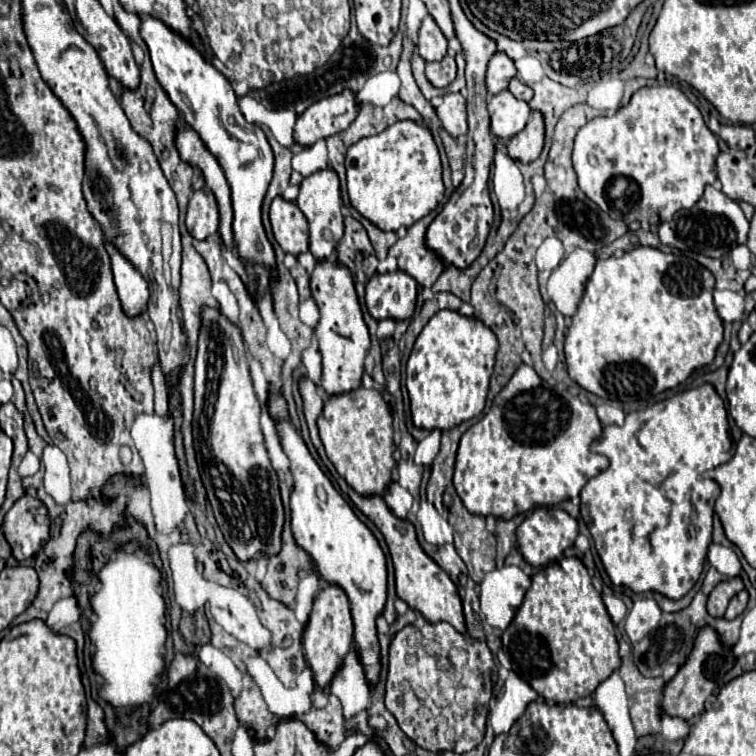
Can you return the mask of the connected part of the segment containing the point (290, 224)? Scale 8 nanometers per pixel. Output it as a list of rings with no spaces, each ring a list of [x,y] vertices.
[[[276,197],[270,205],[270,223],[284,253],[300,255],[308,251],[308,221],[304,221],[304,213],[296,209],[296,203]]]

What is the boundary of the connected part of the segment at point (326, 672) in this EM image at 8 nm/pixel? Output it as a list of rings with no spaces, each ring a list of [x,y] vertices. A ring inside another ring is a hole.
[[[326,583],[324,589],[314,599],[314,607],[312,607],[310,619],[308,619],[308,623],[304,627],[304,635],[302,635],[304,655],[306,655],[308,665],[314,671],[314,679],[320,689],[330,683],[330,679],[336,673],[336,669],[340,667],[342,659],[350,651],[352,633],[354,633],[354,623],[352,623],[352,613],[350,613],[346,593],[338,585]]]

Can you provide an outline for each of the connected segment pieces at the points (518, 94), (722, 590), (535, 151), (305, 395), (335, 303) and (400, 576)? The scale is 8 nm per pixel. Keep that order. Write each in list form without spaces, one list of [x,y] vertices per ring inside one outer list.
[[[512,79],[512,81],[510,81],[508,91],[510,91],[510,93],[516,97],[516,99],[522,99],[522,101],[526,101],[526,103],[528,103],[528,101],[532,99],[532,95],[534,95],[534,93],[532,93],[532,89],[530,89],[528,85],[520,83],[518,79]]]
[[[734,577],[734,579],[726,579],[722,583],[716,585],[716,589],[710,593],[708,597],[708,613],[712,617],[724,617],[724,611],[730,603],[730,599],[740,593],[744,589],[744,583],[740,577]]]
[[[534,111],[528,119],[528,125],[516,137],[510,139],[508,155],[520,163],[532,163],[542,153],[542,145],[544,145],[544,121],[542,115]]]
[[[304,375],[298,379],[298,389],[300,389],[300,395],[302,395],[302,403],[304,403],[302,409],[304,409],[304,417],[306,417],[310,435],[312,435],[312,443],[314,443],[314,447],[316,447],[320,459],[324,461],[324,465],[332,471],[332,475],[336,475],[336,469],[334,469],[334,465],[328,461],[328,457],[326,457],[326,453],[324,453],[324,447],[322,447],[322,443],[320,443],[320,437],[318,437],[318,429],[316,429],[316,417],[318,417],[320,411],[322,411],[324,399],[320,397],[318,387],[314,385],[314,381],[310,381],[310,379],[304,377]]]
[[[324,259],[318,261],[312,271],[310,289],[320,309],[320,321],[314,329],[314,337],[322,353],[322,387],[328,395],[352,391],[362,383],[360,379],[364,373],[364,357],[370,349],[368,327],[362,319],[362,309],[356,297],[352,275],[348,273],[348,267]]]
[[[342,483],[342,491],[352,499],[352,503],[382,531],[386,545],[390,549],[390,557],[394,563],[394,575],[396,575],[396,593],[400,599],[404,599],[412,609],[418,609],[428,621],[436,623],[436,621],[446,621],[452,627],[456,627],[460,633],[466,633],[464,627],[464,615],[462,615],[462,603],[458,597],[458,589],[452,583],[452,579],[422,551],[422,547],[416,541],[416,531],[414,525],[406,519],[396,517],[388,505],[384,503],[384,499],[380,495],[358,495],[354,489],[344,487]]]

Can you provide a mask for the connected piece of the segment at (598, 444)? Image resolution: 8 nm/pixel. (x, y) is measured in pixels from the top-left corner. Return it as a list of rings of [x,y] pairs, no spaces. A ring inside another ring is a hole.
[[[702,385],[702,387],[696,387],[696,389],[690,389],[690,391],[682,391],[680,395],[672,397],[672,399],[666,399],[666,401],[660,401],[644,411],[632,411],[626,415],[626,421],[622,427],[618,425],[606,425],[602,435],[592,443],[590,447],[594,453],[600,453],[600,455],[606,455],[610,459],[610,467],[606,471],[602,471],[600,475],[592,477],[580,491],[580,515],[586,523],[586,527],[590,529],[590,535],[594,539],[594,547],[602,559],[602,565],[610,577],[610,581],[614,585],[622,585],[622,587],[628,587],[636,593],[646,593],[646,591],[656,591],[668,599],[682,599],[692,587],[694,583],[698,581],[700,573],[702,573],[702,567],[704,567],[704,559],[706,559],[706,553],[708,553],[708,547],[712,543],[712,517],[714,517],[714,501],[718,499],[720,495],[720,485],[710,477],[710,471],[728,463],[734,453],[736,453],[736,445],[732,443],[732,437],[730,437],[730,427],[728,427],[728,413],[726,413],[726,407],[722,403],[722,399],[718,397],[718,393],[714,391],[712,385]]]

